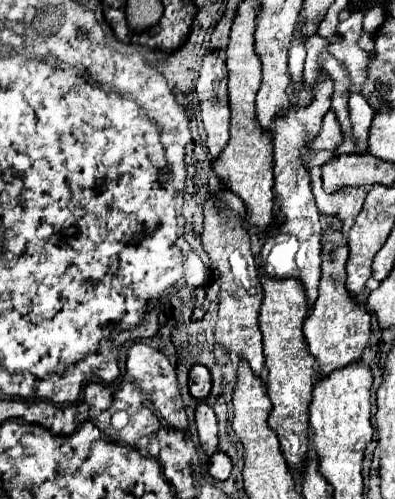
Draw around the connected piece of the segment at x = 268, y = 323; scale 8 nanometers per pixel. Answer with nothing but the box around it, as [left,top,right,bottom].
[258,278,316,469]

